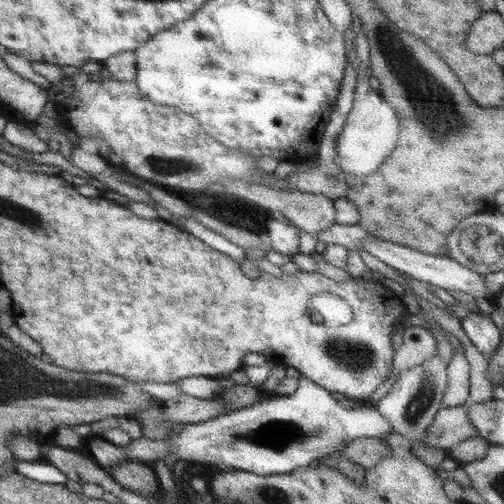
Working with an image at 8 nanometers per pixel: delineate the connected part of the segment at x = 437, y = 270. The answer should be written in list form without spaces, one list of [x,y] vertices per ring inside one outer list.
[[[376,236],[365,240],[361,248],[368,251],[369,254],[376,256],[378,260],[398,270],[400,273],[409,274],[412,278],[416,278],[416,280],[423,281],[424,283],[445,288],[446,290],[466,292],[466,294],[471,294],[475,298],[484,298],[490,295],[487,289],[485,275],[474,272],[471,268],[466,268],[466,266],[460,264],[460,262],[454,260],[452,257],[424,254],[419,250],[408,248],[392,241],[382,240]]]

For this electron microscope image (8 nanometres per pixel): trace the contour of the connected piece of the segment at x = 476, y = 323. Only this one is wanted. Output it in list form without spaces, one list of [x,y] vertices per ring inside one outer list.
[[[471,312],[460,321],[472,344],[486,358],[491,357],[500,344],[501,334],[490,314]]]

